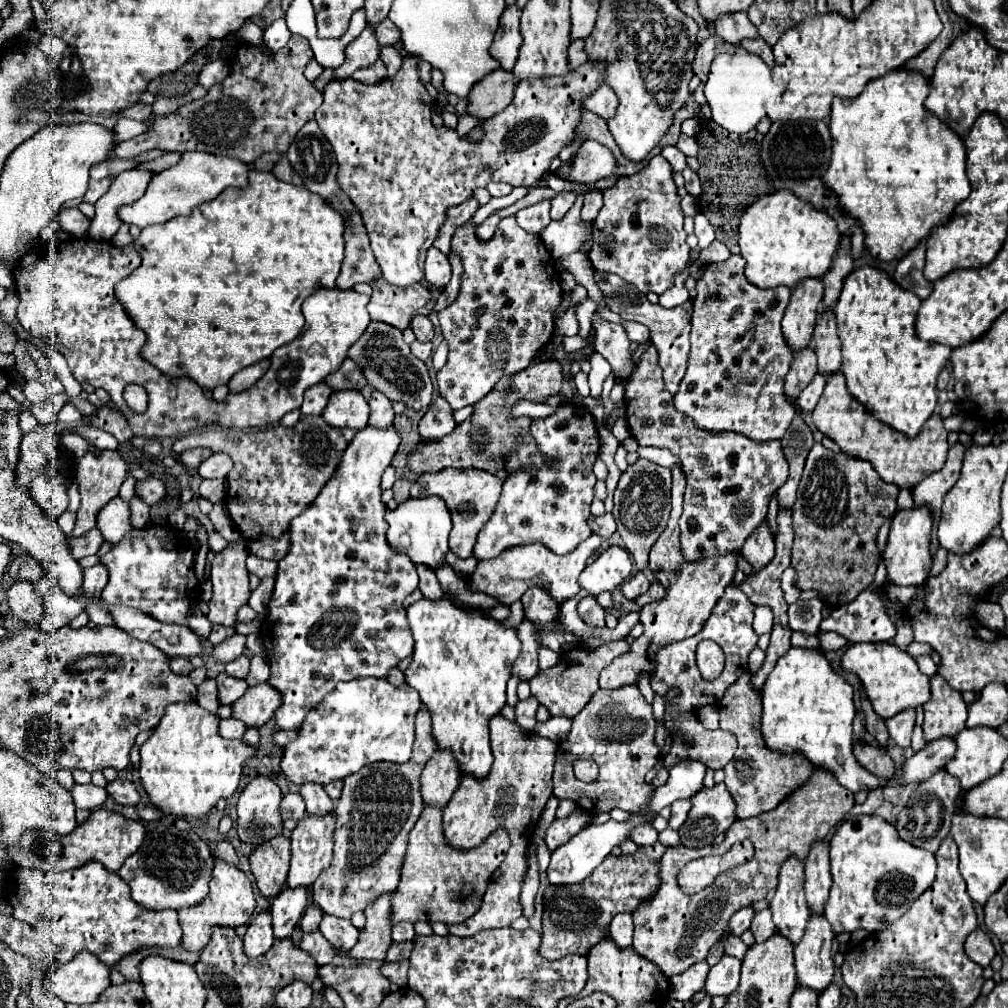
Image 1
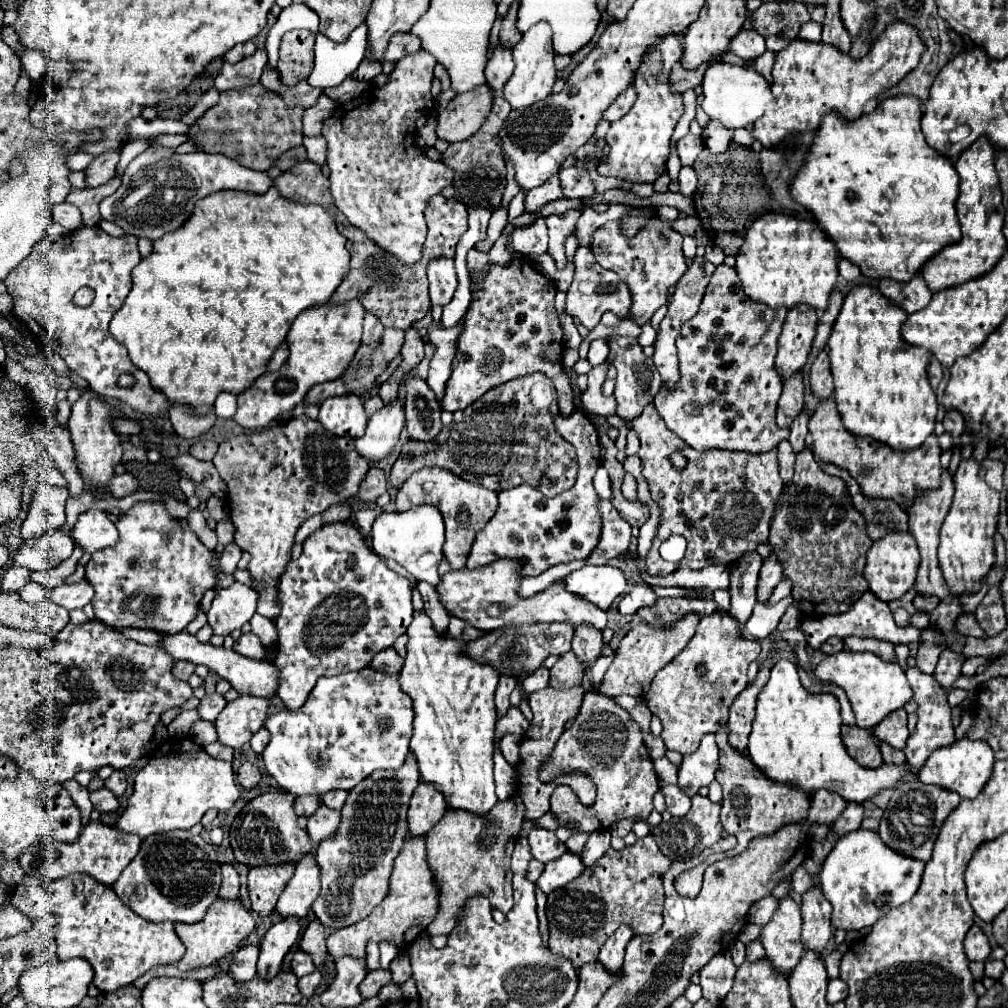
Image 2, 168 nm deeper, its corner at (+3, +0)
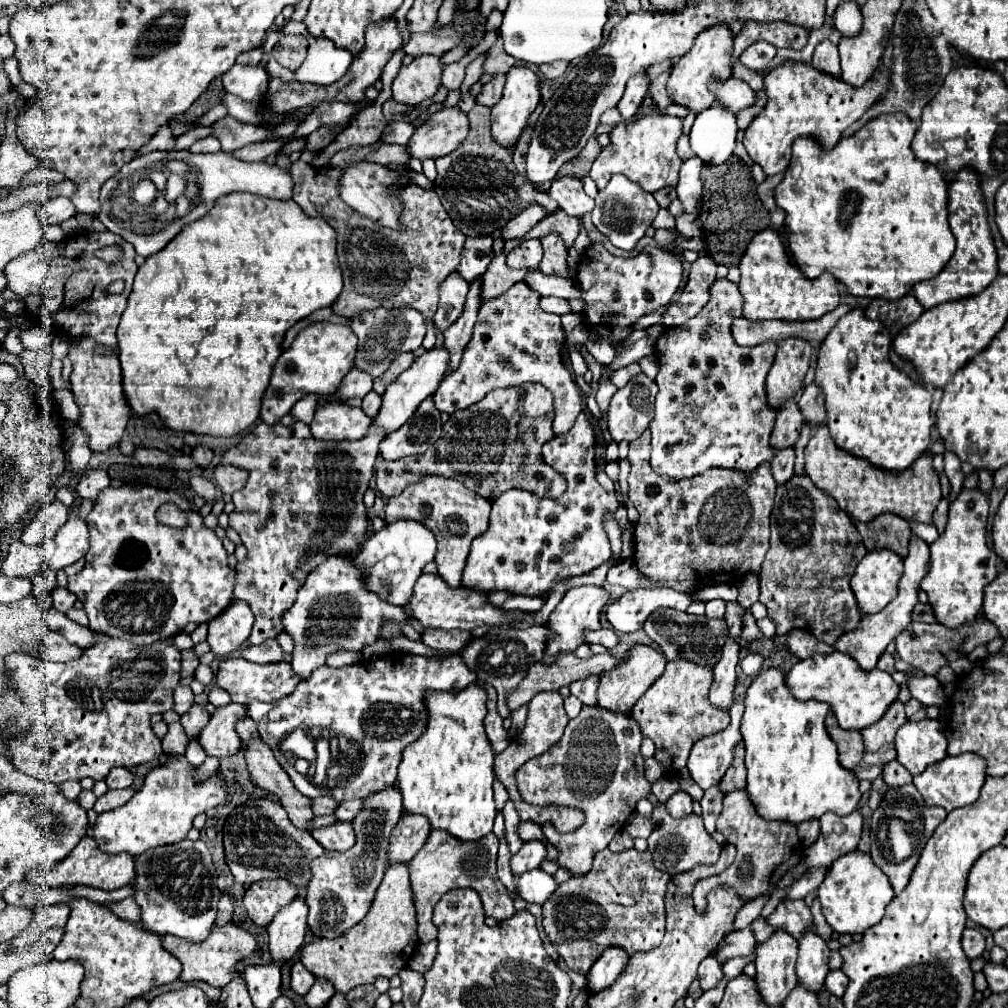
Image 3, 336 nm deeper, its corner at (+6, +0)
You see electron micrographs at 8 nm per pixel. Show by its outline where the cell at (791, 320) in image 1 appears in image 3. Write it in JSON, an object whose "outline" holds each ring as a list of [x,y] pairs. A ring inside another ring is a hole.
{"outline":[[[783,339],[777,345],[775,363],[767,375],[769,407],[779,409],[787,399],[793,399],[801,389],[815,349],[803,339]]]}

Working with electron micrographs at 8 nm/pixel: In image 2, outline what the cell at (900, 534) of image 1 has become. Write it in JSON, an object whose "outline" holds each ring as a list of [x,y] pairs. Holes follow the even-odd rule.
{"outline":[[[908,531],[890,533],[878,541],[868,551],[868,563],[866,563],[866,579],[870,583],[870,591],[878,595],[882,601],[900,599],[916,581],[918,573],[918,545],[914,543],[914,537]]]}

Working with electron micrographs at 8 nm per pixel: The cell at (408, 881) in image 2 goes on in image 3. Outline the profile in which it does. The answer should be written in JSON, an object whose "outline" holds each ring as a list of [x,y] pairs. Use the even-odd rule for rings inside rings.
{"outline":[[[399,863],[399,865],[389,865],[389,869],[385,871],[385,877],[377,889],[377,895],[373,899],[373,905],[369,909],[369,913],[365,915],[365,919],[351,927],[351,931],[335,937],[335,939],[315,939],[309,945],[305,945],[301,949],[301,963],[315,975],[321,977],[329,983],[333,983],[337,993],[347,995],[353,987],[357,985],[365,985],[365,983],[375,983],[377,977],[387,977],[391,979],[393,975],[397,975],[403,967],[407,967],[413,951],[417,947],[417,919],[415,919],[415,905],[413,905],[413,897],[411,897],[411,885],[409,885],[409,877],[407,877],[407,865]]]}

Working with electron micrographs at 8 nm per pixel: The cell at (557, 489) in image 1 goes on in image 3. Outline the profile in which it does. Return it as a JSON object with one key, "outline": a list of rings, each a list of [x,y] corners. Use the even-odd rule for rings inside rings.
{"outline":[[[581,413],[569,433],[542,447],[543,460],[569,479],[569,491],[559,499],[507,491],[493,501],[489,529],[475,537],[461,587],[471,591],[509,591],[511,595],[547,597],[551,583],[589,573],[611,557],[611,545],[603,527],[605,511],[617,511],[615,491],[605,491],[595,479],[595,433]]]}

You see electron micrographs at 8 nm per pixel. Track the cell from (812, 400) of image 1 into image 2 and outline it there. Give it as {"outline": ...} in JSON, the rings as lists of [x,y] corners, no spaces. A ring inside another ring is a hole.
{"outline":[[[804,409],[802,415],[798,415],[798,419],[794,419],[794,423],[792,423],[792,427],[790,427],[790,437],[788,437],[788,441],[792,443],[792,447],[794,447],[796,453],[804,449],[804,439],[806,439],[806,435],[808,435],[808,417],[810,417],[810,415],[806,415],[806,409]]]}

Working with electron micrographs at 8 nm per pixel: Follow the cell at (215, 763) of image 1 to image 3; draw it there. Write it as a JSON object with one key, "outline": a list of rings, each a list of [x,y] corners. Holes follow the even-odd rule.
{"outline":[[[169,755],[163,767],[149,771],[143,787],[123,807],[105,811],[97,817],[91,835],[99,849],[107,851],[107,855],[129,853],[139,857],[151,847],[183,841],[193,827],[195,815],[223,805],[227,799],[227,787],[221,775],[213,775],[197,785],[193,781],[193,771],[195,767],[191,767],[183,755]]]}

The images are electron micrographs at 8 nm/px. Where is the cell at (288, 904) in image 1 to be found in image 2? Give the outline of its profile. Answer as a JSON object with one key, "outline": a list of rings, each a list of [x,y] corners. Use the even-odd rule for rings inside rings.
{"outline":[[[294,915],[286,919],[280,917],[268,929],[260,945],[260,959],[258,959],[260,977],[270,979],[280,971],[284,955],[298,941],[298,933],[300,933],[300,919],[294,919]]]}

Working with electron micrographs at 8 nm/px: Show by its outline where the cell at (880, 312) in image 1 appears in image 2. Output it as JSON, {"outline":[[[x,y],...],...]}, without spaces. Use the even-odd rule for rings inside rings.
{"outline":[[[856,285],[844,297],[828,339],[836,385],[834,399],[844,427],[854,435],[872,437],[898,451],[920,447],[934,431],[938,411],[936,395],[928,383],[928,363],[932,355],[902,339],[906,319],[906,311],[882,299],[876,287]]]}

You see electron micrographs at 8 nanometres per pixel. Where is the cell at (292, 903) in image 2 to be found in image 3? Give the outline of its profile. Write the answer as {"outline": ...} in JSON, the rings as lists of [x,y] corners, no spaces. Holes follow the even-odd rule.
{"outline":[[[297,897],[291,905],[285,905],[279,911],[279,915],[275,915],[271,925],[267,927],[267,933],[269,933],[269,953],[271,953],[271,959],[273,961],[281,961],[281,963],[291,961],[297,955],[297,951],[303,947],[305,933],[307,933],[307,905],[305,905],[305,901]]]}

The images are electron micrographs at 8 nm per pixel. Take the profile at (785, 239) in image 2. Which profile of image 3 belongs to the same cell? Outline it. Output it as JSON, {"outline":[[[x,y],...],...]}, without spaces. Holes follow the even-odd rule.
{"outline":[[[773,229],[757,233],[739,263],[741,281],[739,291],[745,299],[743,317],[749,321],[781,319],[781,321],[813,321],[831,313],[841,301],[837,281],[831,273],[823,273],[819,279],[807,279],[789,259],[781,237]]]}

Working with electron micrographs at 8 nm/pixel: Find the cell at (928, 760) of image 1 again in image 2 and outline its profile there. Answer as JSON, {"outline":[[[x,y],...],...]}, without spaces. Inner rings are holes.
{"outline":[[[780,659],[772,667],[770,679],[758,695],[748,755],[756,767],[774,781],[790,781],[808,795],[824,787],[840,793],[848,803],[864,803],[882,791],[894,789],[906,775],[912,775],[906,763],[882,765],[878,769],[866,769],[854,763],[840,739],[840,727],[838,699],[832,693],[810,693],[804,689],[796,663]]]}

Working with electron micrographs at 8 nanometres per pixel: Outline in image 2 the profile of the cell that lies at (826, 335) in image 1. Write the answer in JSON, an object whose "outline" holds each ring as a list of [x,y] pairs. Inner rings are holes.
{"outline":[[[824,347],[810,367],[810,389],[818,399],[830,397],[834,391],[834,379],[830,375],[830,357],[828,347]]]}

